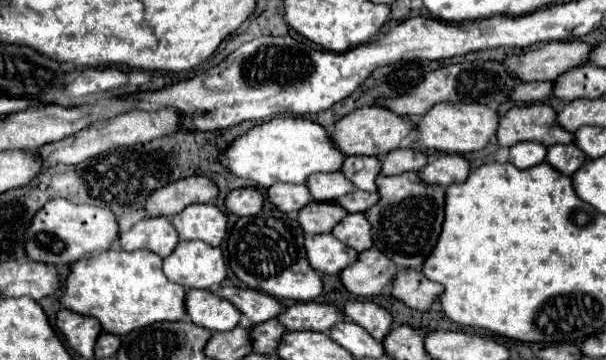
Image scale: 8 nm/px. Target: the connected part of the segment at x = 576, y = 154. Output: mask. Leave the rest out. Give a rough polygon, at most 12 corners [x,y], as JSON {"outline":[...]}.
{"outline":[[574,143],[548,147],[546,161],[564,175],[588,157]]}

